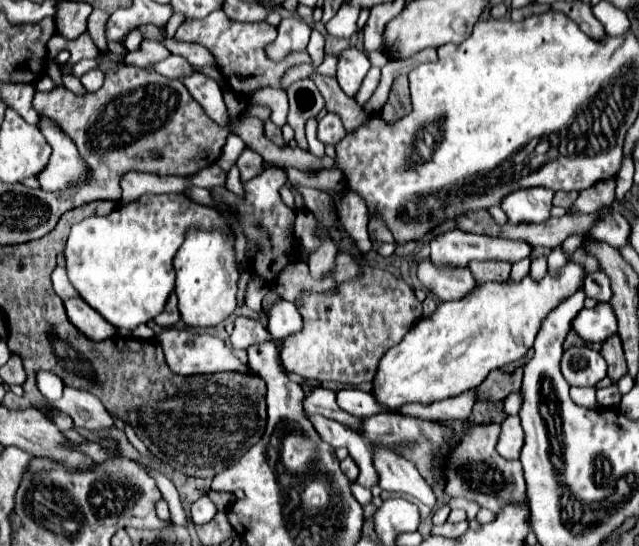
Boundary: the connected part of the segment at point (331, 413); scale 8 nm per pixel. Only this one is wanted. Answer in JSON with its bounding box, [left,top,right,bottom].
[305,387,359,427]

